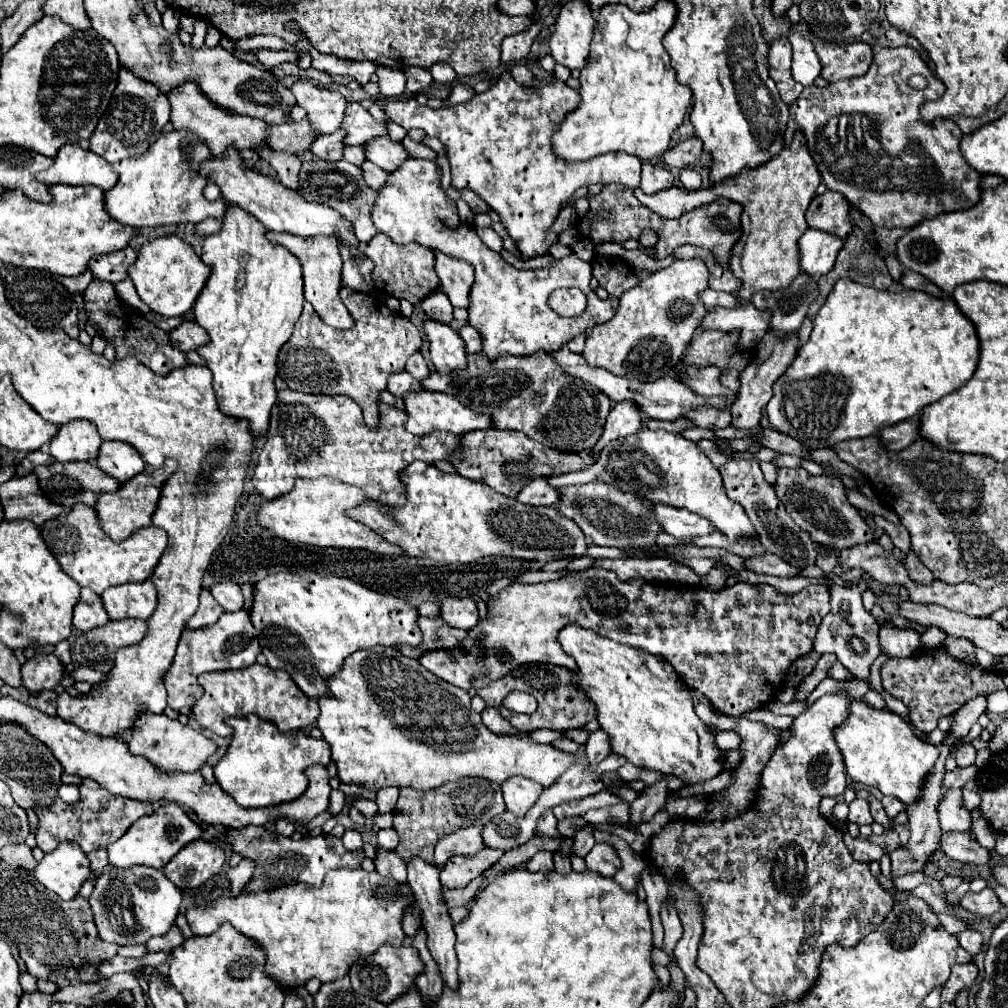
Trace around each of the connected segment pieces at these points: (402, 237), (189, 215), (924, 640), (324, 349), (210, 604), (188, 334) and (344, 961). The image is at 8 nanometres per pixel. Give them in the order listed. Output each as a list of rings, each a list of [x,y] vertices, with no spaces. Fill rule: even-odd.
[[[417,158],[407,160],[407,164],[403,164],[403,168],[389,174],[385,188],[379,190],[377,196],[379,196],[379,200],[375,202],[373,220],[375,220],[375,226],[379,232],[387,234],[397,244],[417,242],[417,244],[423,244],[431,250],[433,250],[433,246],[439,246],[439,250],[443,254],[447,254],[451,258],[465,260],[475,268],[475,284],[471,288],[471,300],[469,300],[469,324],[483,334],[483,352],[489,356],[489,360],[497,360],[505,352],[515,354],[515,356],[531,356],[539,350],[553,354],[553,352],[561,350],[575,336],[587,332],[589,328],[593,328],[597,324],[605,324],[607,320],[611,320],[619,308],[619,300],[613,296],[607,300],[597,298],[597,294],[589,286],[591,266],[589,266],[589,262],[583,262],[575,254],[555,260],[549,266],[539,268],[539,270],[517,270],[509,262],[505,262],[499,252],[493,252],[491,248],[487,248],[481,242],[481,238],[477,236],[475,228],[461,222],[455,202],[451,202],[445,196],[445,190],[441,188],[441,170],[433,160],[417,160]],[[571,286],[587,292],[587,308],[577,318],[561,318],[555,312],[551,312],[551,308],[547,308],[547,296],[555,288],[571,288]]]
[[[173,130],[169,134],[159,136],[159,140],[139,158],[127,158],[113,166],[119,168],[119,182],[105,194],[107,212],[119,220],[121,224],[133,228],[155,228],[165,224],[187,224],[201,222],[205,218],[223,220],[227,202],[215,200],[209,202],[203,196],[203,188],[207,186],[207,178],[193,170],[193,148],[187,138],[187,132]]]
[[[927,628],[925,632],[923,632],[923,636],[921,636],[921,646],[941,646],[941,642],[945,640],[945,632],[943,630],[939,630],[939,628]]]
[[[341,288],[341,300],[351,312],[355,328],[335,330],[325,326],[313,306],[305,302],[293,336],[279,352],[279,378],[295,392],[351,396],[361,406],[365,424],[375,428],[379,426],[379,394],[387,390],[387,378],[405,370],[409,356],[421,350],[423,334],[411,320],[391,312],[381,300],[369,294]]]
[[[203,590],[201,592],[201,602],[199,602],[199,608],[197,612],[189,618],[189,622],[185,624],[185,628],[191,628],[191,630],[197,630],[197,628],[203,628],[203,626],[211,626],[219,620],[219,616],[223,614],[223,608],[219,608],[219,604],[215,604],[215,598],[211,596],[211,592]]]
[[[183,322],[179,328],[169,332],[169,340],[181,352],[197,350],[199,346],[209,342],[209,334],[197,322]]]
[[[363,868],[355,870],[331,870],[327,872],[323,884],[319,888],[307,886],[307,884],[293,884],[283,886],[269,892],[253,892],[245,894],[241,892],[237,898],[231,898],[227,892],[215,900],[207,908],[189,908],[187,910],[187,922],[191,926],[191,932],[195,936],[211,934],[219,928],[219,924],[229,922],[233,928],[237,928],[241,934],[257,940],[261,948],[267,954],[267,974],[287,986],[303,986],[309,978],[319,978],[321,982],[331,982],[337,978],[347,976],[349,968],[355,964],[355,960],[363,956],[371,956],[379,946],[393,944],[401,946],[405,932],[403,932],[403,914],[409,906],[415,904],[415,896],[409,888],[409,884],[399,884],[391,878],[379,876],[375,870],[367,872]]]

